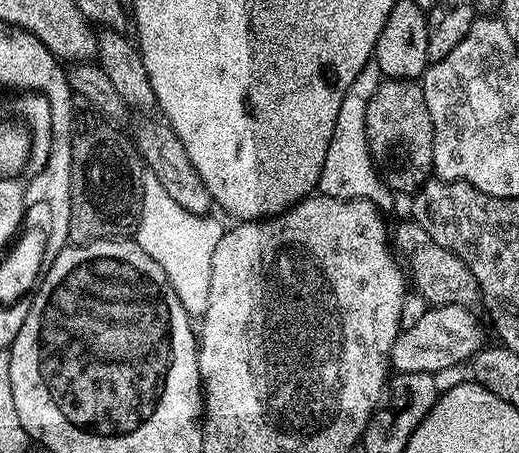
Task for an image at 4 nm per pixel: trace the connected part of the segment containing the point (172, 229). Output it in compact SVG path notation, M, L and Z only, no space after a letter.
M144 171L142 175L133 239L145 254L149 254L149 258L153 258L153 262L157 262L157 266L161 266L187 315L202 318L205 306L209 306L209 270L213 270L213 250L217 250L217 242L221 242L224 225L219 225L214 215L198 216L185 210L185 206L177 206L177 202L165 194L161 182L157 182L157 174Z

